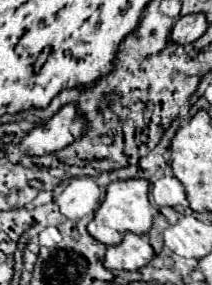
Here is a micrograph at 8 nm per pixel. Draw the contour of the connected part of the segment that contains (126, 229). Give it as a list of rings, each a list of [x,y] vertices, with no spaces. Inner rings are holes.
[[[126,179],[114,181],[106,189],[106,197],[94,213],[94,219],[88,223],[88,233],[104,245],[118,245],[126,233],[146,235],[153,223],[152,205],[148,201],[148,187],[146,179]]]

